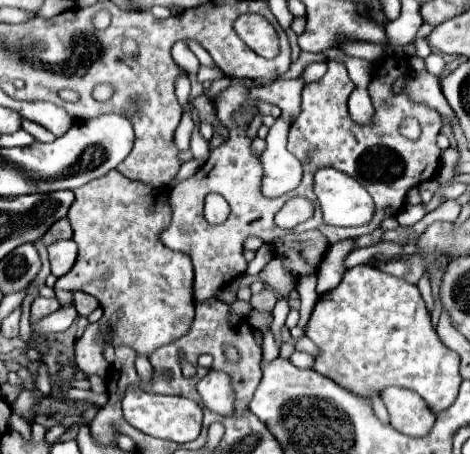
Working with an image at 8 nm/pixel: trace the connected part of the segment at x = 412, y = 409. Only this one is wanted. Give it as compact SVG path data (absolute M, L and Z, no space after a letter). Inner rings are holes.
M385 388L381 392L381 400L389 412L389 422L407 436L425 436L435 424L437 416L429 412L429 406L421 396L417 396L417 392Z

